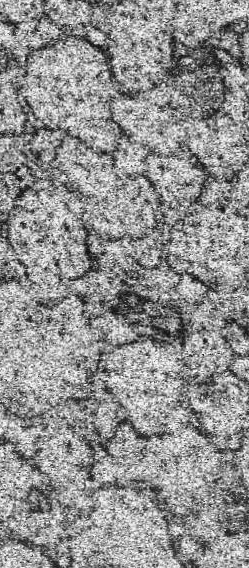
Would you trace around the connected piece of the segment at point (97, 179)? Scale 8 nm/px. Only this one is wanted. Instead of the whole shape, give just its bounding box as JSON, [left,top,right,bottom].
[55,134,163,240]

